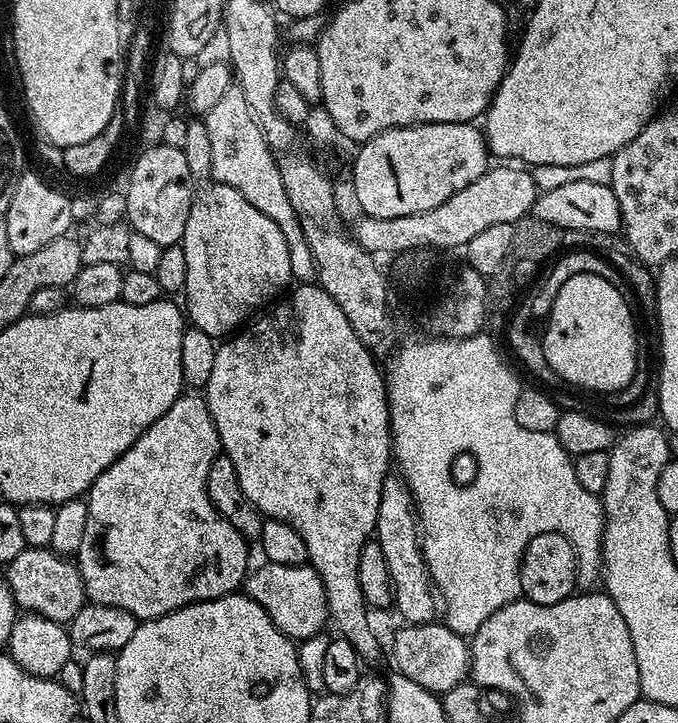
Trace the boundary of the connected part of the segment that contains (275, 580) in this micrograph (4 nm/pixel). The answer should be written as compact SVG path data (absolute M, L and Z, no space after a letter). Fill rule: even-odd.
M261 563L261 568L253 567L249 571L243 585L243 595L248 596L266 614L270 614L270 622L282 630L289 640L299 642L311 636L321 635L325 631L324 623L329 623L326 586L322 586L322 578L311 564L298 566L278 566L277 564Z

